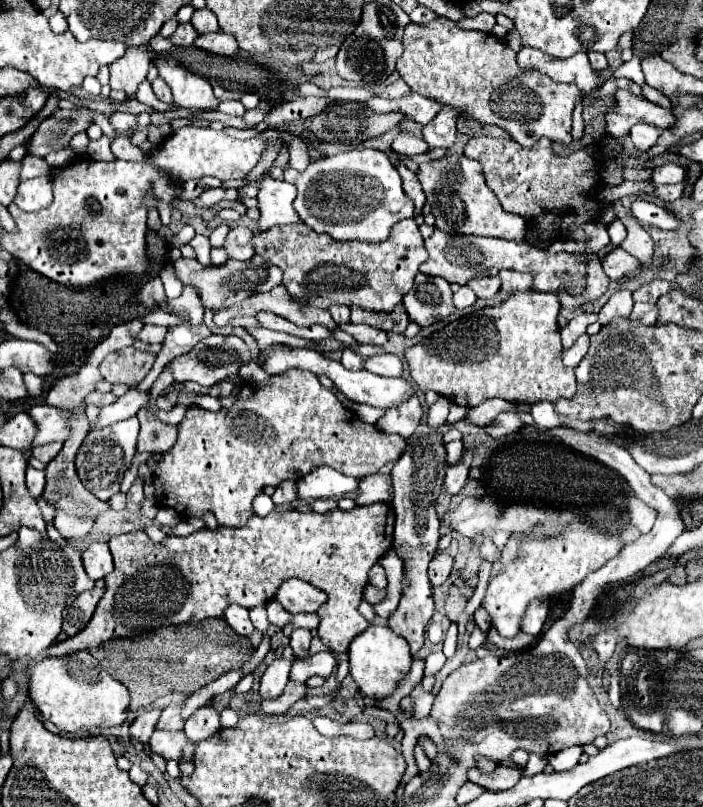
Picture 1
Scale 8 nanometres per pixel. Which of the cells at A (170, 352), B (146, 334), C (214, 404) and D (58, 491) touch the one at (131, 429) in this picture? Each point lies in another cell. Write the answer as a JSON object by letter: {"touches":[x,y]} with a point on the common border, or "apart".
{"A":"apart","B":"apart","C":"apart","D":{"touches":[79,476]}}

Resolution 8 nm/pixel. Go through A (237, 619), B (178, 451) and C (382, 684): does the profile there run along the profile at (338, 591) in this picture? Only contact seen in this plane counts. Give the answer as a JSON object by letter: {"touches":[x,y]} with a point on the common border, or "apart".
{"A":{"touches":[237,605]},"B":{"touches":[236,527]},"C":{"touches":[355,636]}}

